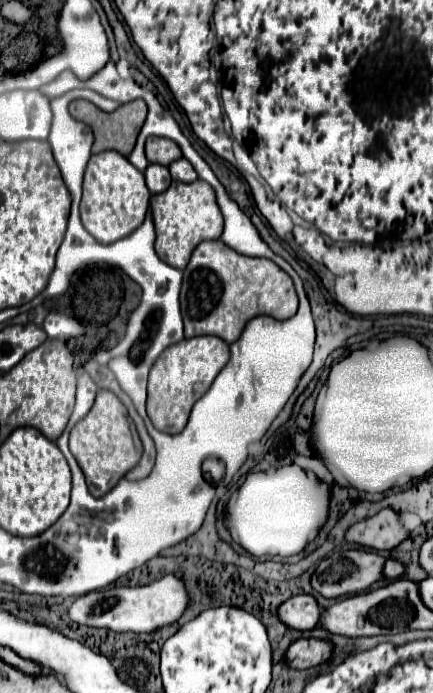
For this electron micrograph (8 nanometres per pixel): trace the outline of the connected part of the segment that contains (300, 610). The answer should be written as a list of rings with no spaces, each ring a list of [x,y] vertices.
[[[296,595],[280,605],[278,615],[282,623],[292,629],[314,629],[320,621],[320,605],[312,595]]]

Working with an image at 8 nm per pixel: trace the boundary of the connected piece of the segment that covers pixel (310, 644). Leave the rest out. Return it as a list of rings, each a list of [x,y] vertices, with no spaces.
[[[298,639],[288,649],[288,665],[296,669],[316,667],[332,657],[334,643],[330,639]]]

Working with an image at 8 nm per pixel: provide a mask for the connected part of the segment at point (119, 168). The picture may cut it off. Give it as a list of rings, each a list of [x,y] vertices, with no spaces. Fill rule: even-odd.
[[[102,151],[90,157],[84,175],[84,195],[80,203],[80,215],[86,231],[102,241],[104,245],[128,237],[136,227],[142,225],[148,211],[150,191],[144,181],[144,173],[138,171],[118,151]]]

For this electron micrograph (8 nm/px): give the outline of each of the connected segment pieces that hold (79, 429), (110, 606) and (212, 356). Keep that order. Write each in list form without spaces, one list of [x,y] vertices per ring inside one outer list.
[[[98,391],[90,413],[70,431],[70,451],[84,471],[88,487],[94,487],[90,489],[94,497],[104,497],[112,489],[112,483],[120,481],[132,467],[138,465],[142,457],[142,443],[136,425],[112,391]]]
[[[164,575],[154,583],[142,587],[112,587],[78,597],[68,609],[68,617],[80,625],[110,629],[116,633],[152,633],[166,625],[176,623],[188,609],[190,597],[186,585],[176,575]]]
[[[192,337],[168,347],[154,363],[148,379],[148,417],[158,431],[180,433],[190,417],[192,405],[210,389],[216,375],[230,359],[228,343],[220,337]]]

